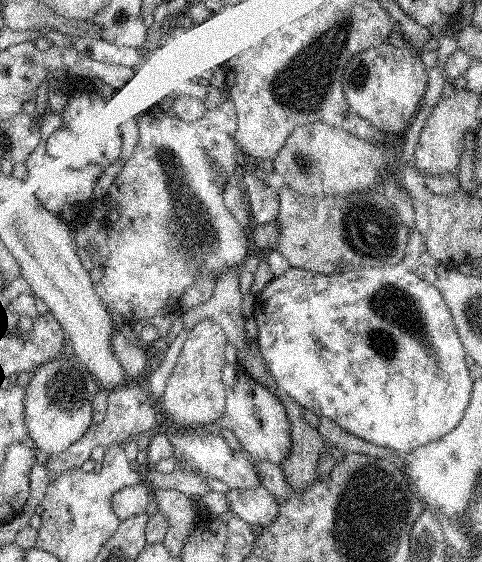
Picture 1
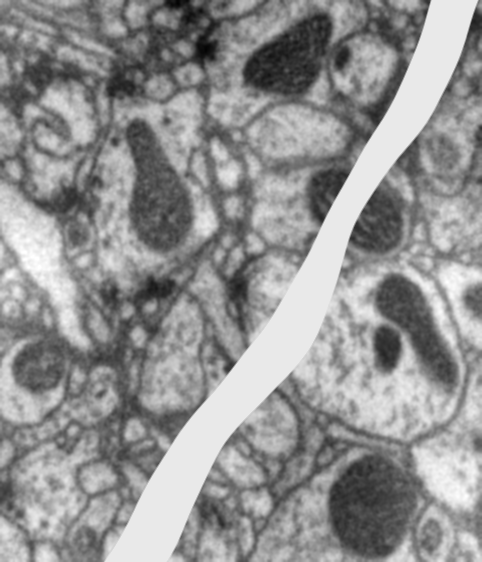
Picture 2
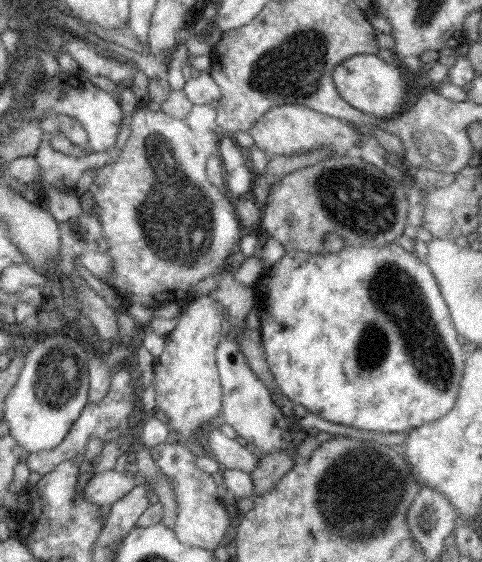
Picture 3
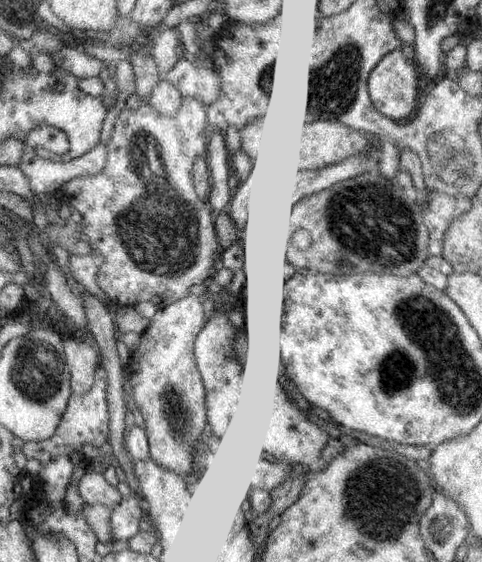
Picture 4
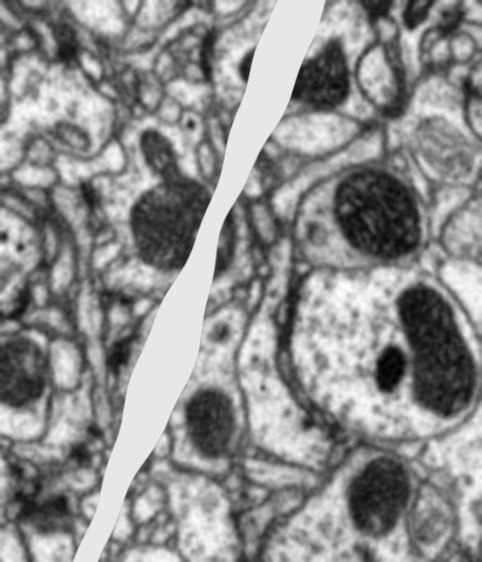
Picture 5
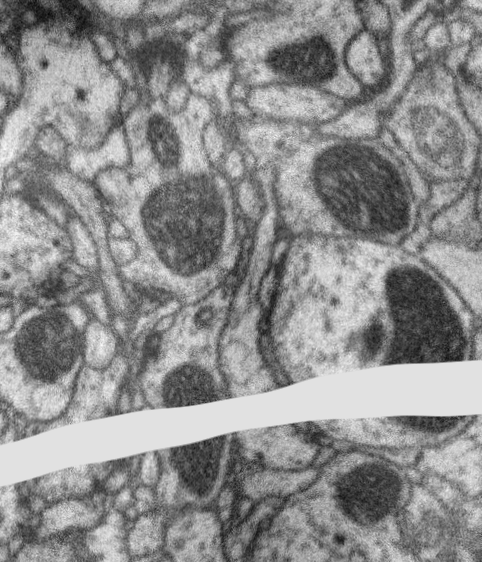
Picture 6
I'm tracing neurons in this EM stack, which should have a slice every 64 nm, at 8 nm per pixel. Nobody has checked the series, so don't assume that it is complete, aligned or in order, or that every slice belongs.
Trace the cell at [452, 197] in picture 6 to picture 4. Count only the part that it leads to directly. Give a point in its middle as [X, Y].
[441, 210]

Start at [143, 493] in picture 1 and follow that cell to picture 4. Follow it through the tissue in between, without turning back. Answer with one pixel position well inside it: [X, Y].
[94, 489]

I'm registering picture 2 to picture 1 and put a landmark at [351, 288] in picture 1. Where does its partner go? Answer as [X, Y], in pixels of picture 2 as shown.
[354, 284]

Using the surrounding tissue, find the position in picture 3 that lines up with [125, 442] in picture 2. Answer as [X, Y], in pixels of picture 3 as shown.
[147, 445]

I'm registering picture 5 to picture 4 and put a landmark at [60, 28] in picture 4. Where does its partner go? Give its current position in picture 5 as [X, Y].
[66, 22]

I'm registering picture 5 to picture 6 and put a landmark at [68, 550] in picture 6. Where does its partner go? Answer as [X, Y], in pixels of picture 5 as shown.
[66, 517]

